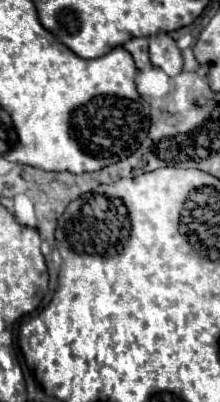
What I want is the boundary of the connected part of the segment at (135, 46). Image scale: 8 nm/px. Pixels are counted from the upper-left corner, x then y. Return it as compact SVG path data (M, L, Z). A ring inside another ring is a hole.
M132 38L124 44L124 48L132 54L138 70L150 64L150 60L148 60L148 40L146 38Z

